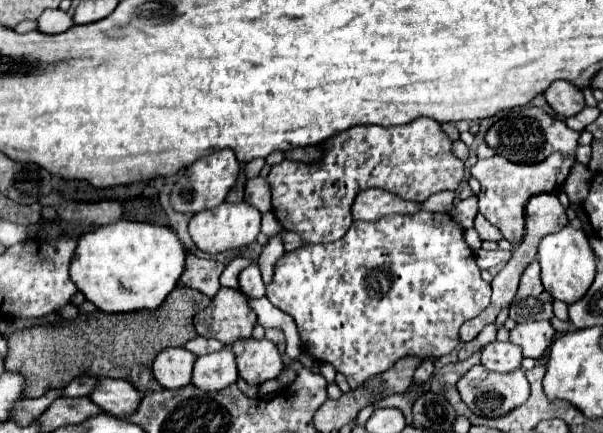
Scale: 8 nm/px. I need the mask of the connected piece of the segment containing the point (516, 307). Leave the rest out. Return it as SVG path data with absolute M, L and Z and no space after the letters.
M533 260L523 276L517 290L517 296L513 298L509 306L509 318L515 322L535 322L535 320L551 320L553 298L545 292L541 278L539 278L539 262Z

